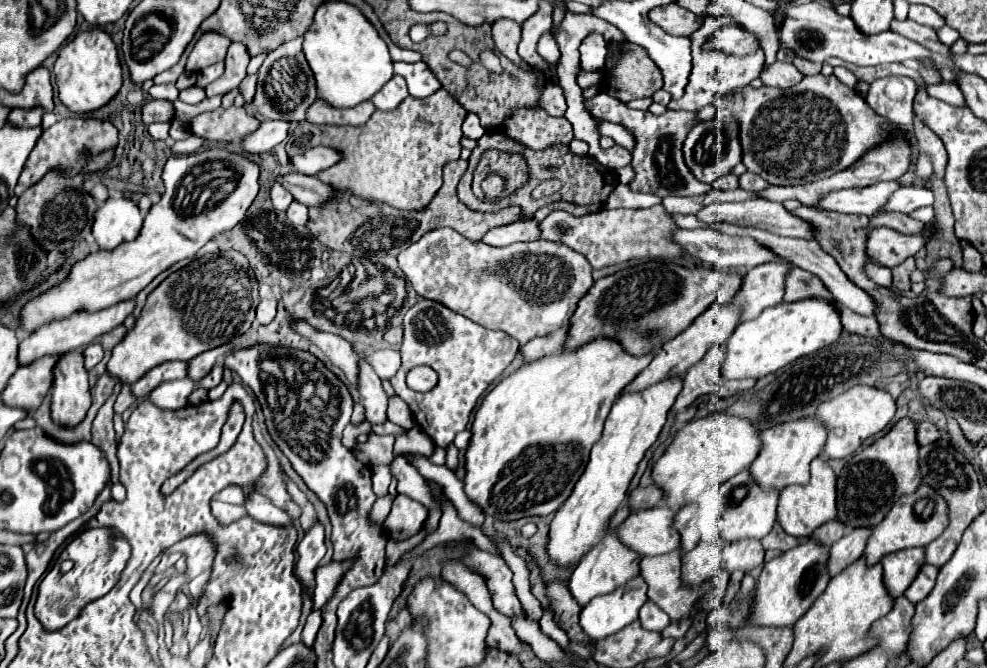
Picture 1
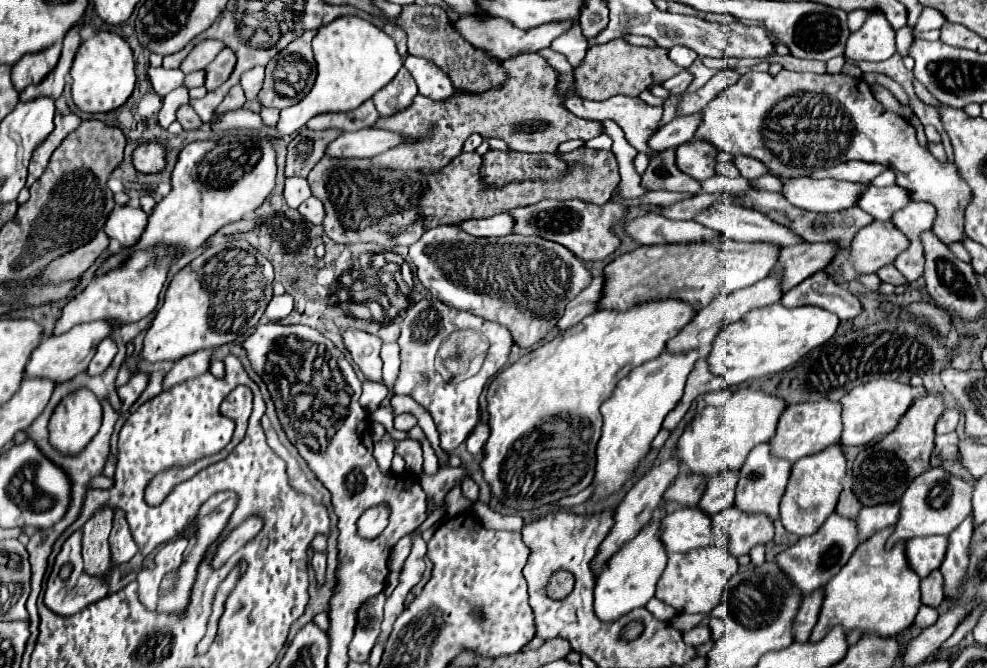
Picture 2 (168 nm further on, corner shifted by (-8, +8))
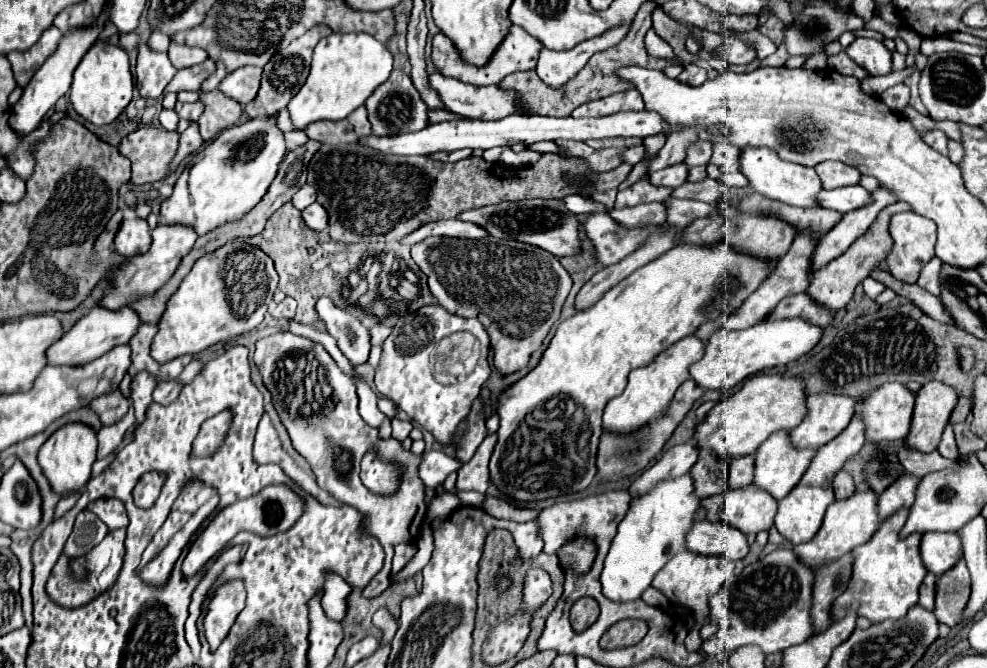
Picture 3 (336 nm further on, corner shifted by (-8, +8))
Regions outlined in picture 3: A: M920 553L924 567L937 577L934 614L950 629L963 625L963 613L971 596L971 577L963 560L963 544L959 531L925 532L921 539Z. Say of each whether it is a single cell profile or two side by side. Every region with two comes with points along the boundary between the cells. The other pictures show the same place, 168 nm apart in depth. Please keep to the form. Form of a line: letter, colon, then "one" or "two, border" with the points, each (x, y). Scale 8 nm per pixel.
A: two, border (962, 559), (949, 569), (937, 577)

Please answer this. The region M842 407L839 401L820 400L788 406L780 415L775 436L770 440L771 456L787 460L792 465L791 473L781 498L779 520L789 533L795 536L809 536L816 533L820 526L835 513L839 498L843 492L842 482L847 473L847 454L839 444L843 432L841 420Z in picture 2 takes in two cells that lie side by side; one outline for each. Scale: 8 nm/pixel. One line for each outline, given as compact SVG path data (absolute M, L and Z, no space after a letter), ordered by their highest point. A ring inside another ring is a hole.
M825 399L788 406L780 415L776 434L770 440L771 456L787 460L793 465L798 459L819 454L833 444L839 444L843 432L841 413L839 401Z
M833 444L819 454L798 459L792 465L791 473L781 498L779 520L789 533L795 536L809 536L816 533L820 526L835 513L843 492L842 482L847 473L847 454L840 444Z

